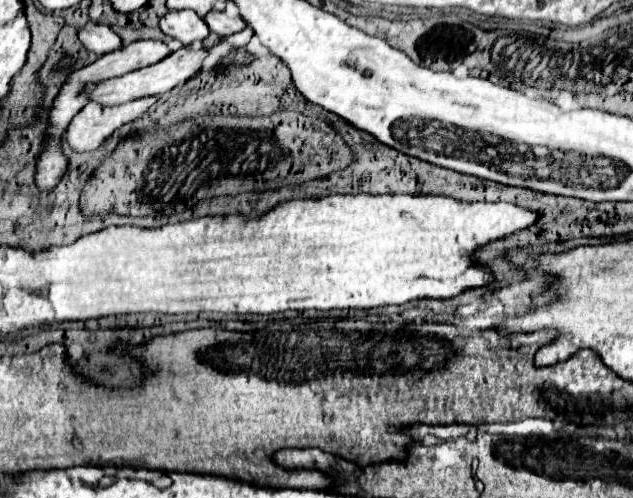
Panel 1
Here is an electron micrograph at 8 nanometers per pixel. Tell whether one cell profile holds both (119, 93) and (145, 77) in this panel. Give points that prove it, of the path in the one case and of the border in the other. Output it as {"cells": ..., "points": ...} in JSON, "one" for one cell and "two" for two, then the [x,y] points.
{"cells":"one","points":[[134,89]]}

